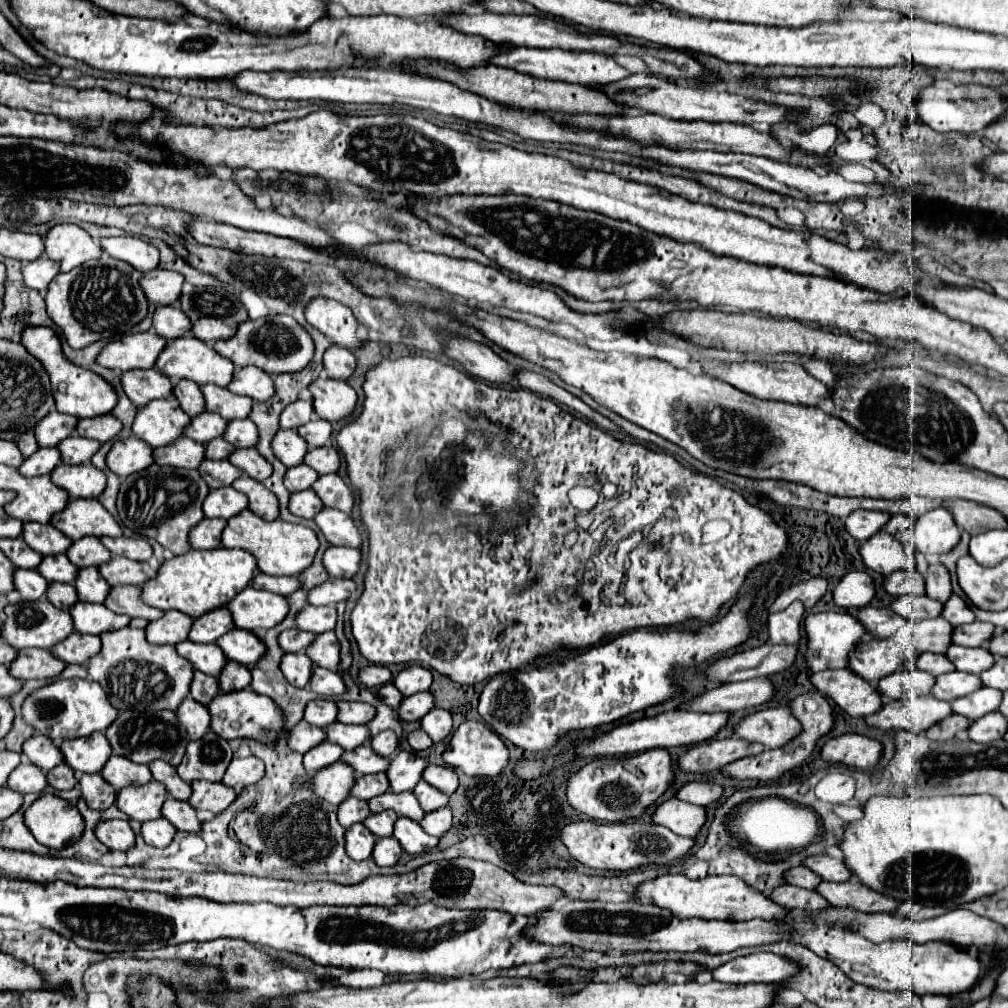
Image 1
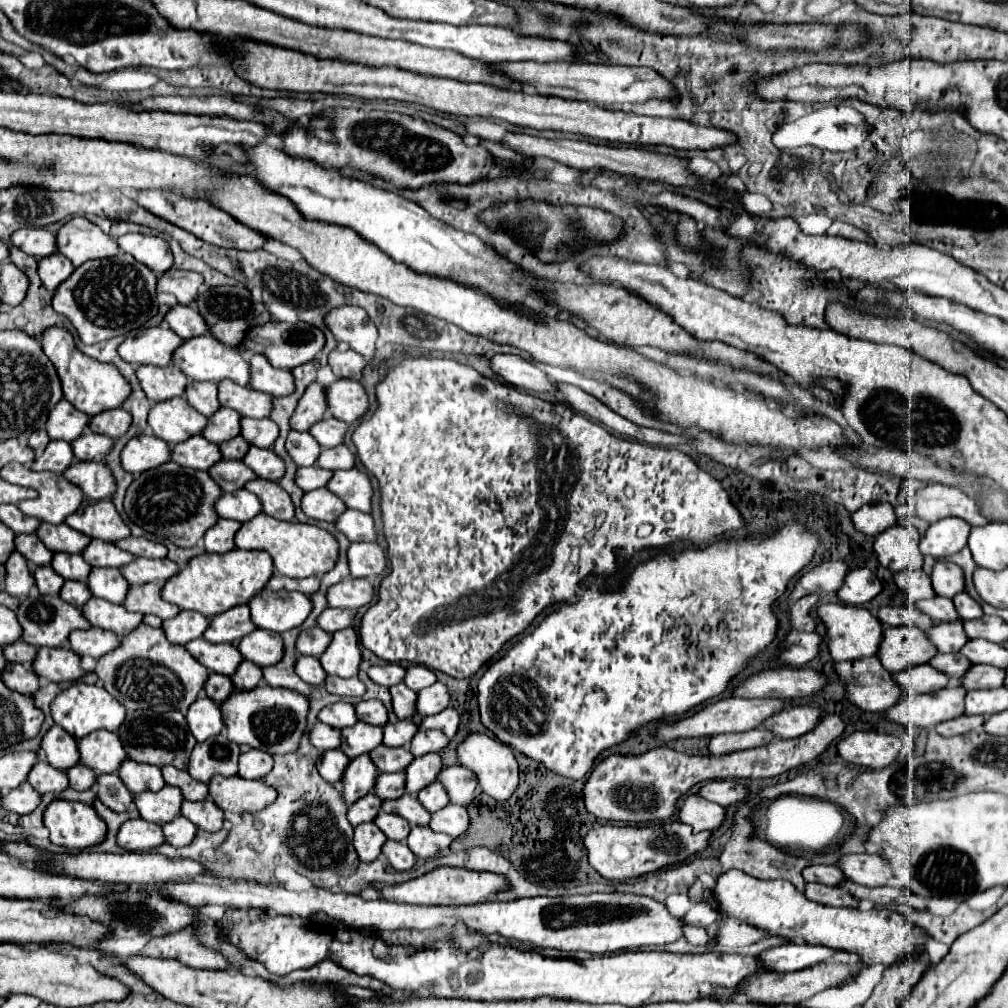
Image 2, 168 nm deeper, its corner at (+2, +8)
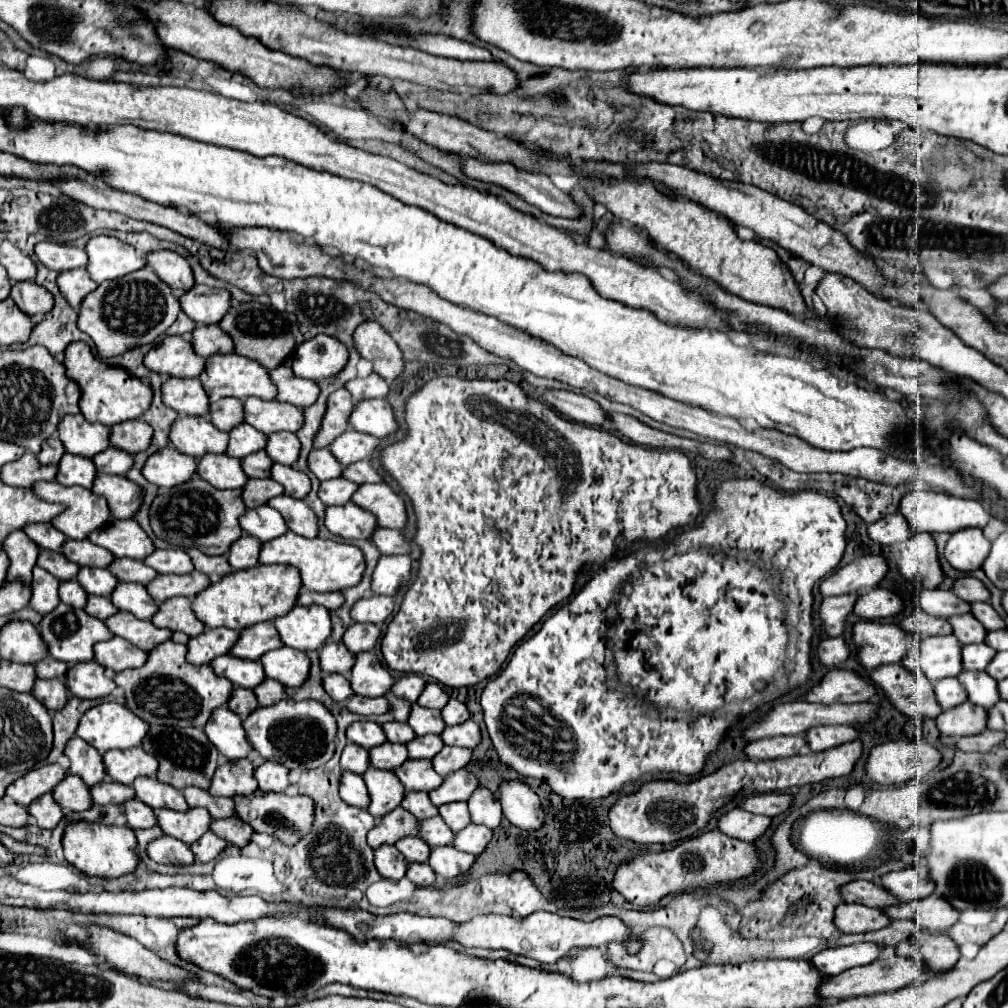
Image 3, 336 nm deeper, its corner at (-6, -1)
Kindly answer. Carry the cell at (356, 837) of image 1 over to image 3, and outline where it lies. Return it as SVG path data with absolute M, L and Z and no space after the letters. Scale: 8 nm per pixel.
M382 846L376 850L376 868L388 880L402 880L408 870L408 862L396 846Z

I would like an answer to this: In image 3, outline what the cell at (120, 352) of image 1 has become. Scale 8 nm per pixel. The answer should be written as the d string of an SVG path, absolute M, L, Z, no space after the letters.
M166 336L156 348L152 348L144 364L158 374L168 374L176 378L196 378L204 372L206 360L192 352L192 344L182 336Z

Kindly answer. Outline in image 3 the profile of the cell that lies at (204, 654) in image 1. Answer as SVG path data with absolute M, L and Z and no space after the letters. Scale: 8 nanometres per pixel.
M218 656L210 664L218 676L228 678L234 686L242 688L256 688L262 680L266 680L262 664L254 660L240 660L236 656Z

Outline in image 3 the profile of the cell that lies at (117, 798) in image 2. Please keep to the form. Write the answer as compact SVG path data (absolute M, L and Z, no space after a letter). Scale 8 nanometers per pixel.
M128 800L124 804L124 812L126 812L126 818L128 818L128 826L134 828L134 830L156 826L154 810L140 800Z

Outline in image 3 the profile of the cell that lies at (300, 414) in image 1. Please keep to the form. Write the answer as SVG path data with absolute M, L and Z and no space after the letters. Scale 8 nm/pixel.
M346 388L336 390L328 398L328 410L322 420L322 428L318 430L314 438L314 448L328 448L332 440L336 440L340 434L350 430L350 414L354 408L354 400Z

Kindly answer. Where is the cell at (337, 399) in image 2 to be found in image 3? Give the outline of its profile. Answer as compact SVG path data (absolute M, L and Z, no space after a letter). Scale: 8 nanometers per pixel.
M362 400L356 404L350 424L354 430L372 434L376 438L388 438L398 430L398 422L394 418L394 410L388 400Z

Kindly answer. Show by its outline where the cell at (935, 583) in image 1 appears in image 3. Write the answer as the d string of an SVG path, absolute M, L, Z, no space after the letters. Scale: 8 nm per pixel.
M974 576L956 580L954 594L966 602L988 602L990 600L990 590Z

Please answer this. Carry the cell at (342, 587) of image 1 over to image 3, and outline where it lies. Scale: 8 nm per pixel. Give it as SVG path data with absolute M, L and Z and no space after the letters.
M366 596L358 600L352 608L352 618L356 622L372 622L372 624L384 624L386 618L394 610L394 598L390 596Z

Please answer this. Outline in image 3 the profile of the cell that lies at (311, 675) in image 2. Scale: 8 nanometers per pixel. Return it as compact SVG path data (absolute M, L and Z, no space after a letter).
M326 674L324 676L324 690L336 702L344 702L350 696L354 696L352 686L348 684L348 678L344 678L342 674Z

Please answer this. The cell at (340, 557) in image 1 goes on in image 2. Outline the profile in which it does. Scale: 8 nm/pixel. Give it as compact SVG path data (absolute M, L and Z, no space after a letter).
M350 543L346 555L352 577L374 577L386 567L386 557L378 543Z

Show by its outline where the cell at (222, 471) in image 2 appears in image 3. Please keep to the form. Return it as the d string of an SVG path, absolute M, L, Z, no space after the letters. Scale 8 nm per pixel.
M248 480L242 492L242 498L246 502L246 508L258 508L266 504L270 498L280 494L284 494L284 488L274 480Z

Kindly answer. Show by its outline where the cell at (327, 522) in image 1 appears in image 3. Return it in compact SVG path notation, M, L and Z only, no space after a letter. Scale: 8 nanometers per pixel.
M378 528L372 536L372 542L382 554L410 554L410 540L400 530Z

